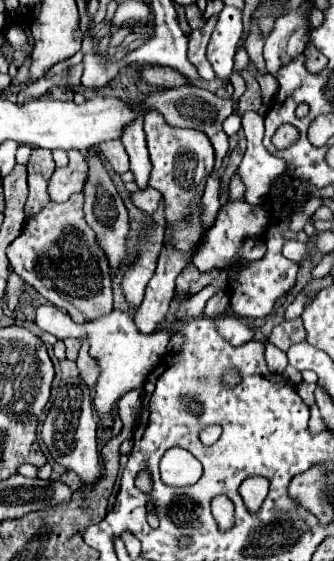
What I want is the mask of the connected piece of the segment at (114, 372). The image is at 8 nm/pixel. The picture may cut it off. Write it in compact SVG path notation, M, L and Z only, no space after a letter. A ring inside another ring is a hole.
M222 270L220 274L222 278L216 280L214 286L204 288L202 292L190 296L188 300L184 300L176 312L176 322L160 332L154 332L150 336L144 336L142 332L138 332L138 328L134 326L132 316L128 316L122 310L112 310L110 314L96 318L92 322L84 322L84 324L76 324L66 312L62 312L56 306L50 304L40 304L36 308L36 326L52 336L56 336L58 340L66 340L66 338L76 338L76 340L88 340L90 344L90 356L98 362L100 366L100 376L96 380L96 388L94 388L94 410L96 410L96 418L100 422L102 428L112 428L114 420L116 420L116 404L118 400L128 394L130 390L140 390L146 382L146 378L150 376L150 372L154 370L154 366L158 366L158 362L162 360L162 356L166 354L166 346L172 338L172 332L178 328L178 324L182 322L190 322L196 318L204 316L204 306L210 300L210 296L214 296L220 288L226 288L226 270Z

